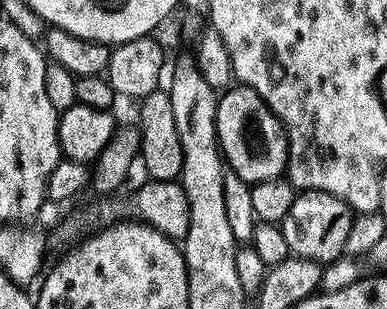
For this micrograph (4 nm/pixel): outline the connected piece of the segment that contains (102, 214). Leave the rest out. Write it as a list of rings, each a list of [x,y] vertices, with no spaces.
[[[148,179],[137,191],[130,192],[125,199],[116,198],[120,197],[97,198],[97,203],[92,203],[89,207],[74,212],[69,219],[62,220],[57,225],[52,239],[50,235],[51,246],[53,243],[54,246],[60,247],[59,249],[67,249],[79,243],[81,239],[99,231],[100,228],[109,227],[111,223],[119,223],[127,219],[150,225],[158,229],[158,233],[162,233],[173,241],[182,241],[186,237],[190,225],[189,205],[186,201],[186,193],[177,180]]]

